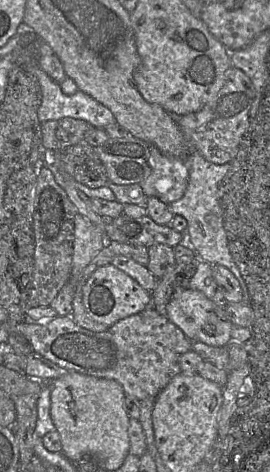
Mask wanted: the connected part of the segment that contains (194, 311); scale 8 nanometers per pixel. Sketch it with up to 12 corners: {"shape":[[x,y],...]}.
{"shape":[[177,288],[165,316],[190,341],[229,346],[233,324],[201,291]]}

